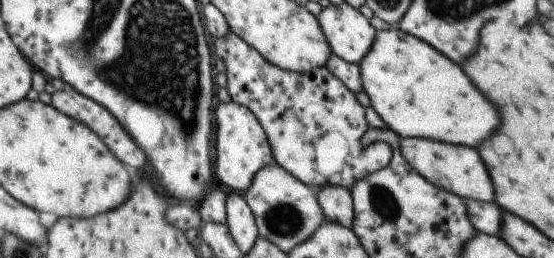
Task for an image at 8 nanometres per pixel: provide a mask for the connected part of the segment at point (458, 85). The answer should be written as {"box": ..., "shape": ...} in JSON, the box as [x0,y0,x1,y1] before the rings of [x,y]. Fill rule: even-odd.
{"box":[357,26,498,147],"shape":[[[395,26],[375,31],[369,52],[357,66],[369,106],[400,138],[424,137],[474,147],[498,125],[494,107],[472,87],[458,65]]]}

